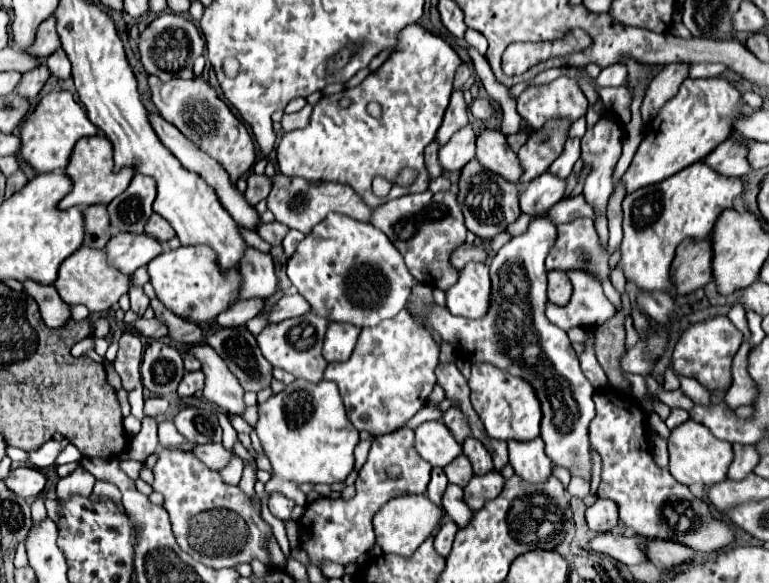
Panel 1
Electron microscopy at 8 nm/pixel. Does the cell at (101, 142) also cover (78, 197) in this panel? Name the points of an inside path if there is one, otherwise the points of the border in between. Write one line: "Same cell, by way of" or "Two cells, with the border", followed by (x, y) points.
Same cell, by way of (92, 161)

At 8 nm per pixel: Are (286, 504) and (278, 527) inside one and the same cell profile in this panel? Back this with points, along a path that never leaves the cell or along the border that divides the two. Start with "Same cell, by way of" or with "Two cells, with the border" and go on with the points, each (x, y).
Two cells, with the border (266, 496), (268, 498), (268, 509), (270, 509), (272, 515), (276, 516), (279, 520), (285, 522)

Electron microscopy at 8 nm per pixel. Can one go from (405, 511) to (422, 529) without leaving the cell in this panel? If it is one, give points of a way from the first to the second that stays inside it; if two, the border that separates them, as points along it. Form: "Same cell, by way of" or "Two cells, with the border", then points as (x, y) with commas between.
Same cell, by way of (415, 520)

